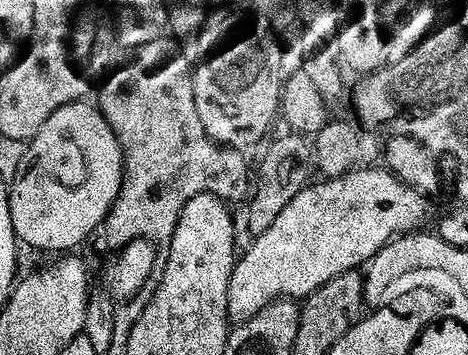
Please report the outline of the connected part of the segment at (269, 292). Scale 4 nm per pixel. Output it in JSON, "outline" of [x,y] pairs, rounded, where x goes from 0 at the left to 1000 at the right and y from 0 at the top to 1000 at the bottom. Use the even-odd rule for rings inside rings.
{"outline":[[[829,476],[814,482],[761,482],[703,499],[697,515],[671,513],[596,600],[588,634],[571,656],[538,676],[541,699],[504,732],[489,806],[489,907],[524,910],[571,859],[600,845],[650,848],[671,831],[699,792],[763,763],[803,724],[814,704],[850,665],[891,656],[917,617],[919,563],[897,552],[887,532],[859,515]]]}

